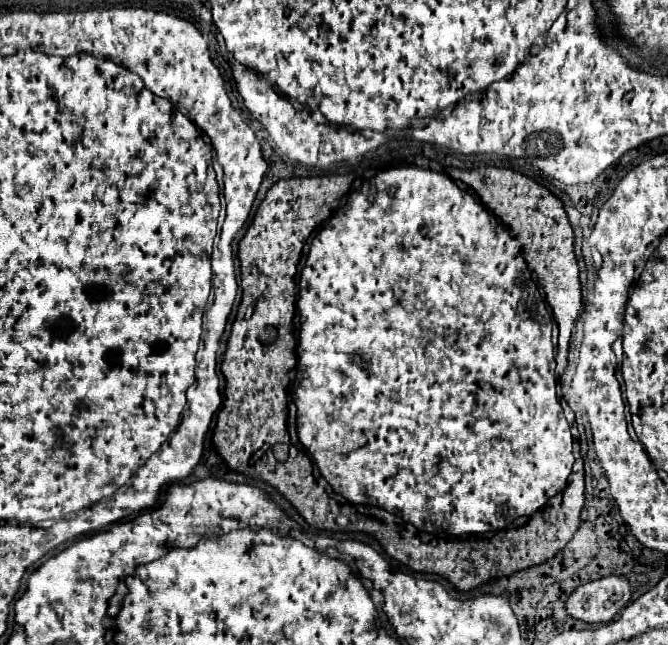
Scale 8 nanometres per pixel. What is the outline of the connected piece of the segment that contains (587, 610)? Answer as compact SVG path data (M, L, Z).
M608 575L578 585L566 599L566 611L574 619L586 623L608 623L628 605L630 597L632 591L628 581Z

